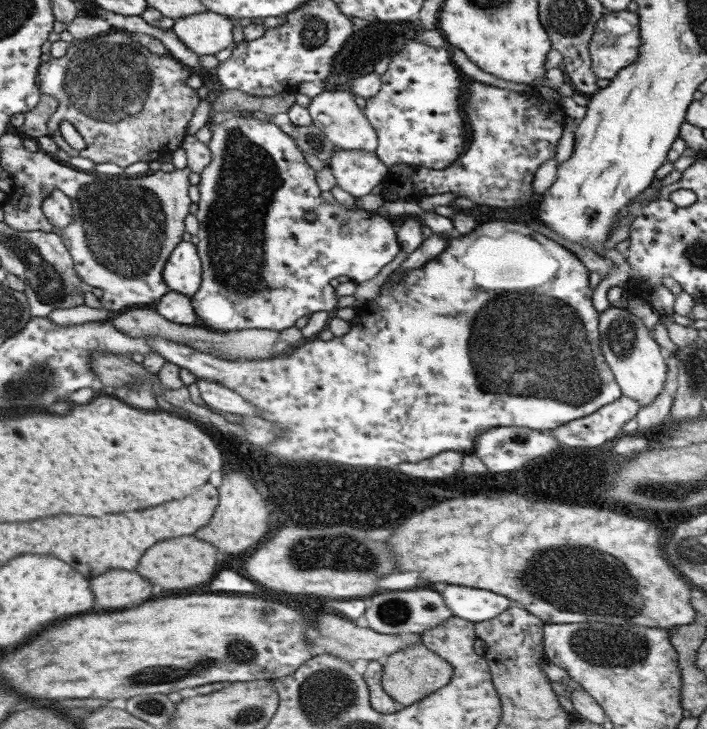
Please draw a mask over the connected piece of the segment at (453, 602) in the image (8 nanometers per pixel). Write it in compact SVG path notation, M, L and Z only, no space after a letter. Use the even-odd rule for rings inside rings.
M454 584L438 588L444 605L453 616L469 622L483 622L496 617L509 606L509 599L500 594ZM445 586L445 588L441 588Z

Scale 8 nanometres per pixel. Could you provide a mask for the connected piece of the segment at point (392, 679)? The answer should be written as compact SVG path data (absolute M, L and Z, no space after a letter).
M418 640L393 654L386 656L382 666L380 685L387 696L390 696L399 707L413 704L417 699L422 699L429 693L444 687L452 677L451 665L445 659L431 652Z

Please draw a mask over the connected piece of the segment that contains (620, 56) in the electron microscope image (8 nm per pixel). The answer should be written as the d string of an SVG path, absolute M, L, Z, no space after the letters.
M625 9L621 11L609 10L595 23L595 30L587 46L590 69L597 78L610 80L620 68L629 66L639 56L640 46L640 32L638 31L636 13Z

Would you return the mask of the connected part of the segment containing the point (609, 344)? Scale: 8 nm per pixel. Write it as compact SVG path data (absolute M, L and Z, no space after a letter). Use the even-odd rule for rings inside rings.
M609 305L603 312L598 314L598 335L601 354L607 366L611 369L621 395L637 401L640 404L640 408L649 404L654 399L654 396L657 396L663 390L666 377L666 355L659 345L653 341L653 337L645 329L643 322L637 316L632 316L626 308Z

